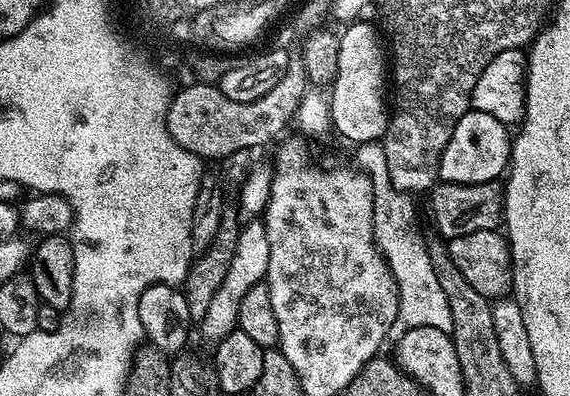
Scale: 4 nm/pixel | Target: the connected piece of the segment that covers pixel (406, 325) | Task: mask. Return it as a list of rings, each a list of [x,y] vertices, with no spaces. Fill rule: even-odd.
[[[393,236],[393,244],[378,244],[377,248],[385,256],[385,261],[392,273],[395,274],[397,289],[399,290],[399,310],[395,322],[389,328],[392,337],[399,338],[407,330],[418,329],[421,326],[434,326],[437,330],[451,334],[451,310],[440,288],[439,278],[435,275],[434,266],[431,264],[430,255],[427,254],[426,237],[419,240],[405,240],[405,236]]]

